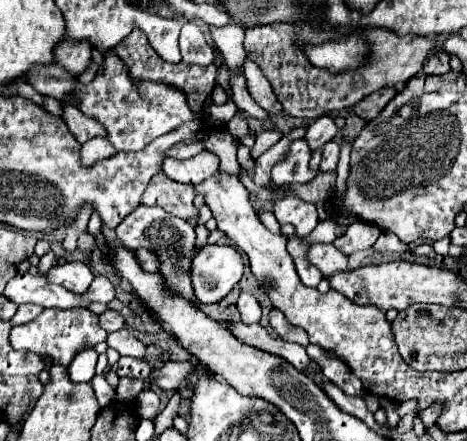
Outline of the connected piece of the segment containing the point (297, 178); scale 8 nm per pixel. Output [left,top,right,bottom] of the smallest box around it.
[273,140,315,184]

